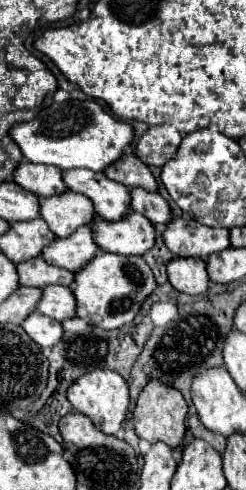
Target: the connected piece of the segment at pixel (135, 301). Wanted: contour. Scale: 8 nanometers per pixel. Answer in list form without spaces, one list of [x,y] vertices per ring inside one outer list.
[[[100,253],[96,259],[92,259],[84,271],[76,273],[72,287],[78,301],[78,317],[102,329],[116,329],[132,323],[142,303],[154,289],[154,273],[142,257],[120,257],[112,253]]]

